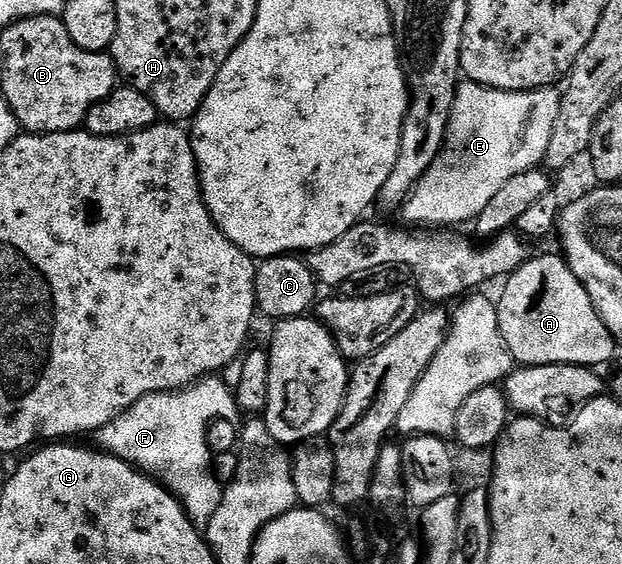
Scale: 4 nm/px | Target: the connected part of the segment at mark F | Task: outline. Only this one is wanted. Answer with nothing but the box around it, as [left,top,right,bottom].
[92,374,240,526]

